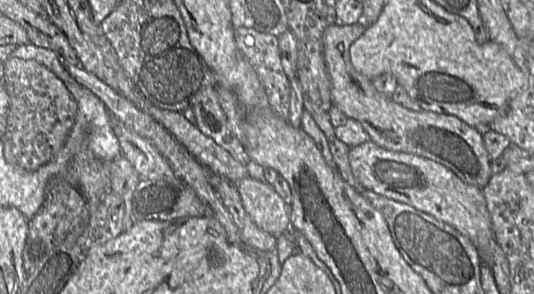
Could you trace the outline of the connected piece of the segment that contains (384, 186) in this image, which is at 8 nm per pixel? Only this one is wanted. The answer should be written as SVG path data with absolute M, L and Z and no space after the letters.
M373 141L350 147L349 163L353 176L362 187L430 214L467 236L491 271L493 264L502 265L507 261L495 240L482 188L464 182L438 162L388 150Z

